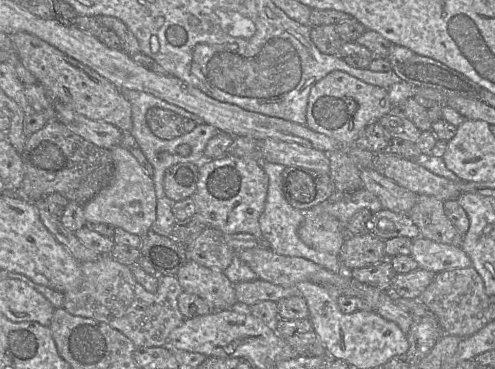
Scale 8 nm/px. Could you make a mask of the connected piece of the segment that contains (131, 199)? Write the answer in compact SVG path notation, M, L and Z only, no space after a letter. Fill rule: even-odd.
M117 145L110 149L113 159L111 181L90 201L83 205L87 224L104 223L142 236L156 220L157 199L155 185L130 150Z

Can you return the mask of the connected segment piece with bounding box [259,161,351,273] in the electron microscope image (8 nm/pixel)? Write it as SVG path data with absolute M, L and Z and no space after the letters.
M261 161L262 168L268 175L269 185L264 210L259 217L259 227L263 237L268 241L269 248L284 256L301 257L315 262L334 273L348 273L340 259L336 255L315 250L307 246L298 236L298 229L304 219L302 210L292 207L286 200L282 191L282 173L286 168L282 164Z

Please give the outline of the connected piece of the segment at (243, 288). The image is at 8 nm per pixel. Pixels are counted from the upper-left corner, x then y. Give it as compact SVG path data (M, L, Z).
M256 279L234 284L238 304L243 308L261 301L278 303L283 298L299 295L296 286L282 287L268 281Z

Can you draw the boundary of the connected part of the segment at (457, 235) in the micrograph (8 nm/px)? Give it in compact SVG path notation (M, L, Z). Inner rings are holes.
M418 195L409 216L422 237L435 242L462 247L463 235L447 217L444 202L428 195Z

